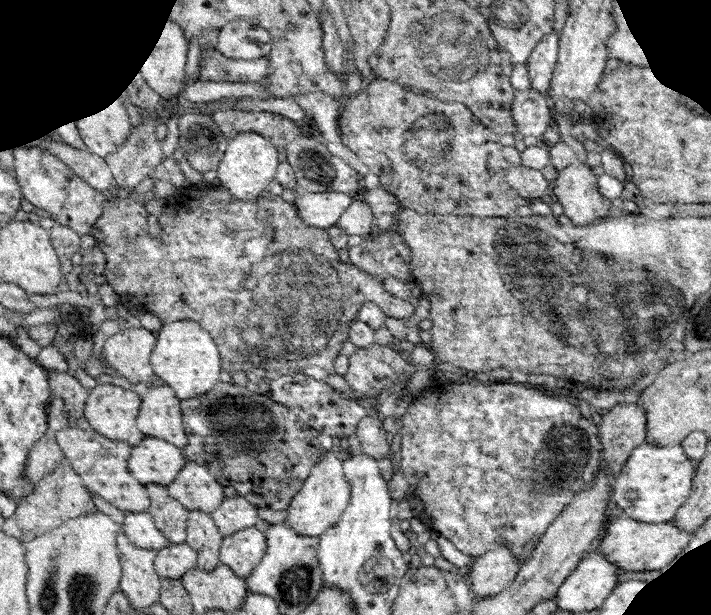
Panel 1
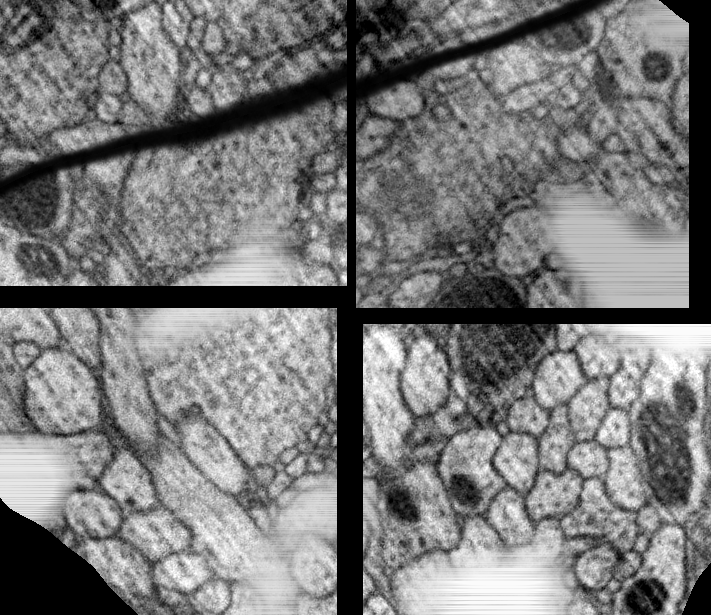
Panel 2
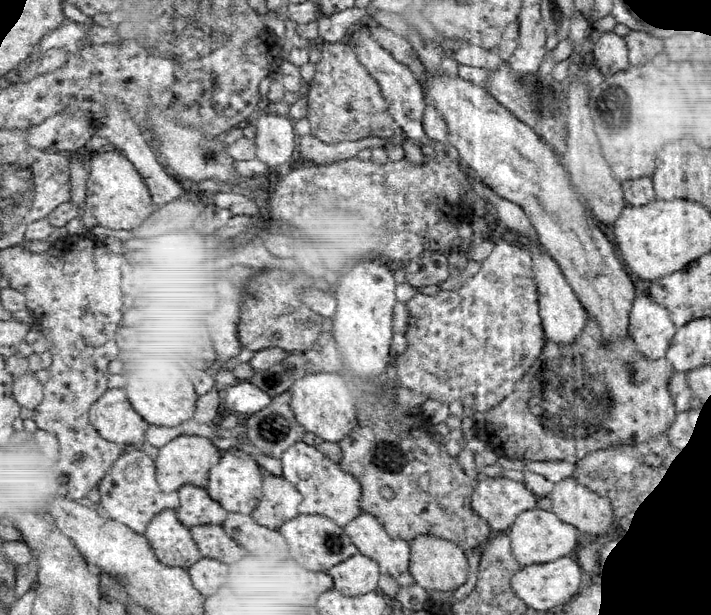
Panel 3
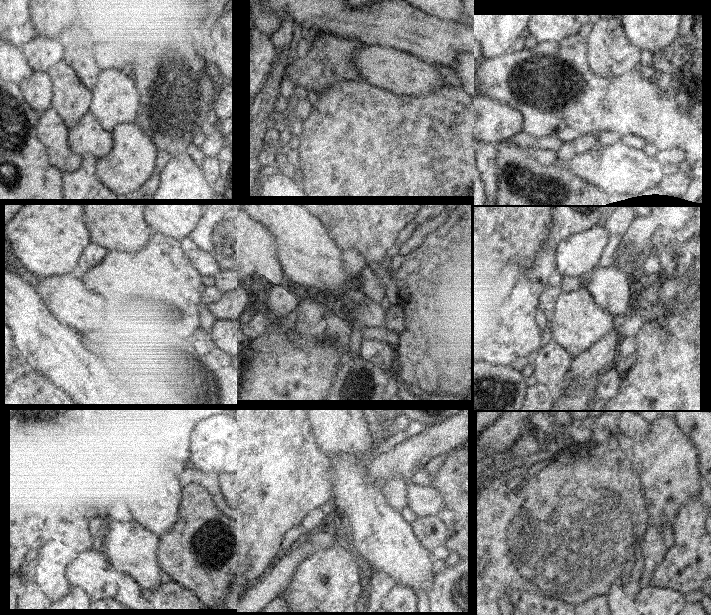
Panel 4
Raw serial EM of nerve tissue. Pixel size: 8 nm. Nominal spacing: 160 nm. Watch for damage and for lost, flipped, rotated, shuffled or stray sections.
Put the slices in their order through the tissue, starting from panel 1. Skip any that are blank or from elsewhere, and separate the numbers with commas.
1, 2, 4, 3

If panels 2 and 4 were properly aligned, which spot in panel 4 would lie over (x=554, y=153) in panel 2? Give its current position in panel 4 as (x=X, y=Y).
(x=670, y=98)

